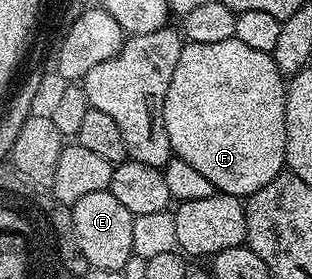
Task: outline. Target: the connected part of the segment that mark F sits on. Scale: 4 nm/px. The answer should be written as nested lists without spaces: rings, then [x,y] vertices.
[[[236,37],[217,44],[186,42],[180,60],[176,60],[168,96],[164,96],[164,128],[168,128],[171,151],[212,180],[215,191],[243,200],[260,192],[286,166],[286,82],[276,68],[274,55],[256,52]]]

